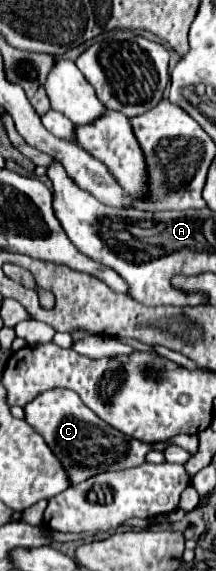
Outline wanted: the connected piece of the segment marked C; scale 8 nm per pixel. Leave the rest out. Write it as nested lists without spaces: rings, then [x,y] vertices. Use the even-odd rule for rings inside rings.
[[[49,389],[39,393],[33,401],[29,401],[25,407],[25,421],[43,435],[45,443],[53,451],[53,455],[61,461],[69,485],[77,485],[93,475],[99,475],[101,471],[117,471],[117,469],[129,469],[139,467],[145,463],[145,455],[153,449],[151,445],[127,437],[121,431],[115,431],[105,421],[97,419],[89,407],[85,407],[75,391],[69,389]]]

